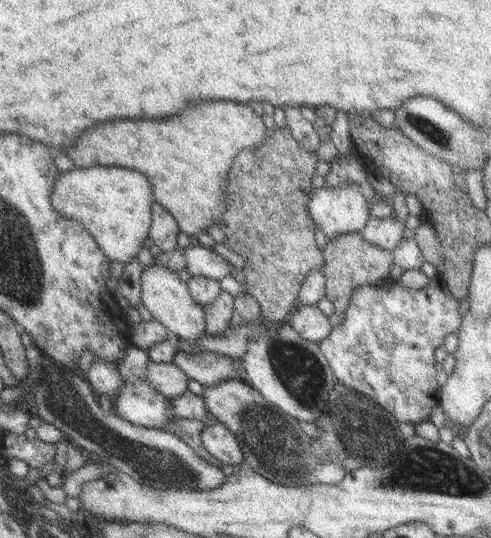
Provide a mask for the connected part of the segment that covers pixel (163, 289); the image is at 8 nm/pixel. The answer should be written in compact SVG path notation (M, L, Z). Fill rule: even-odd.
M147 265L139 277L140 299L139 303L150 313L152 320L166 327L170 333L174 333L184 341L194 341L206 334L204 331L204 310L199 303L192 299L187 285L176 272L170 271L162 265Z

